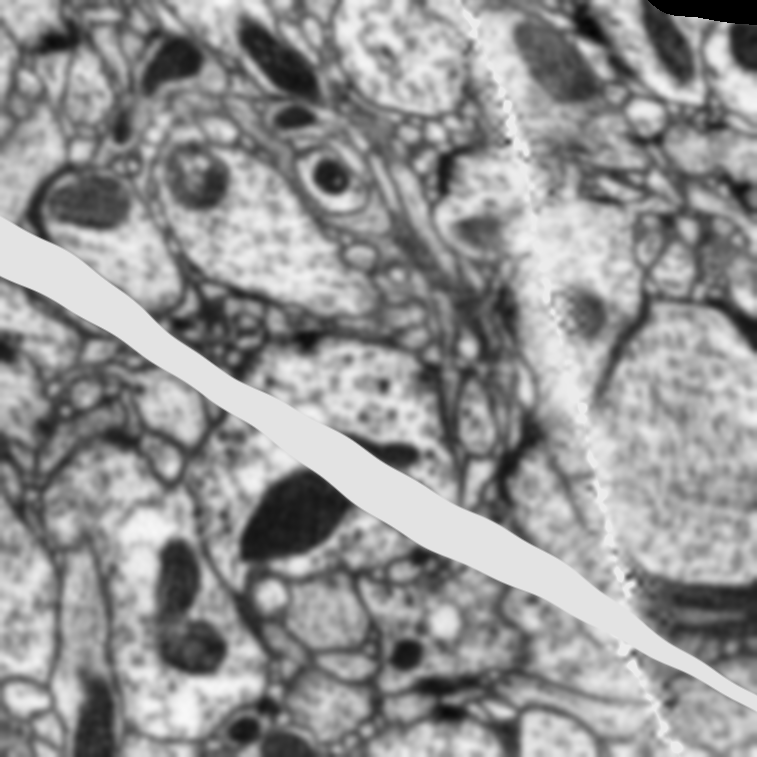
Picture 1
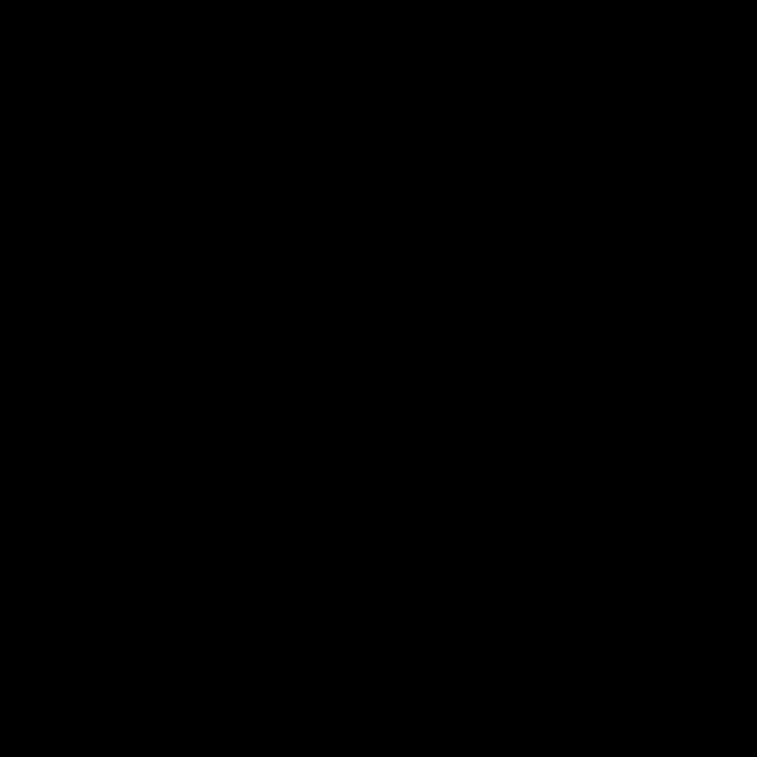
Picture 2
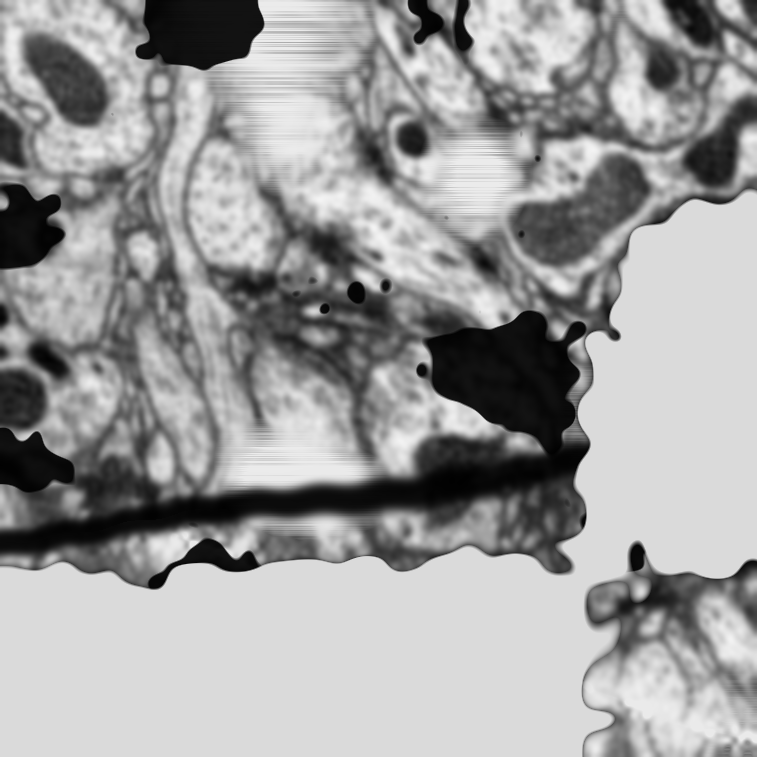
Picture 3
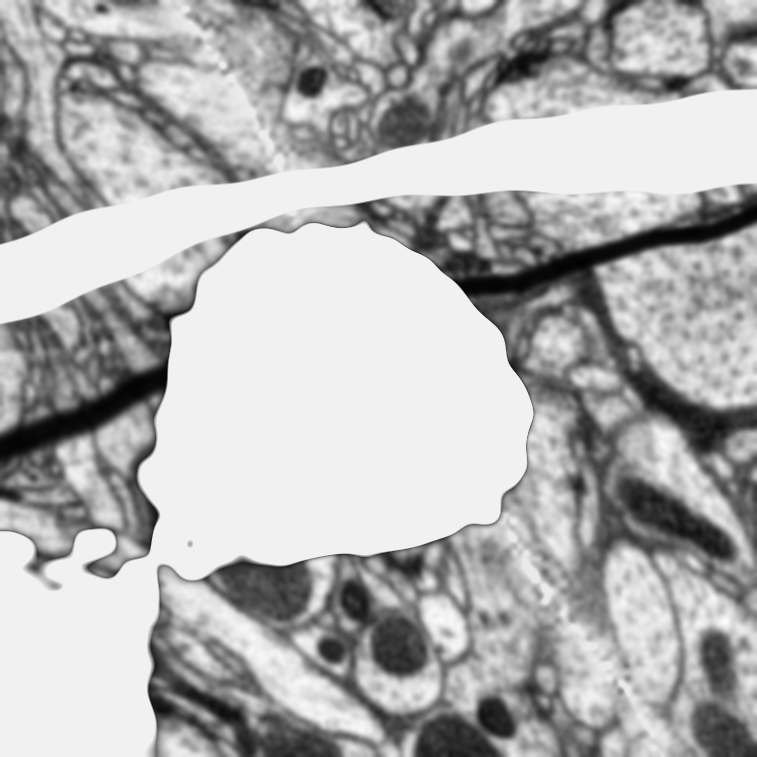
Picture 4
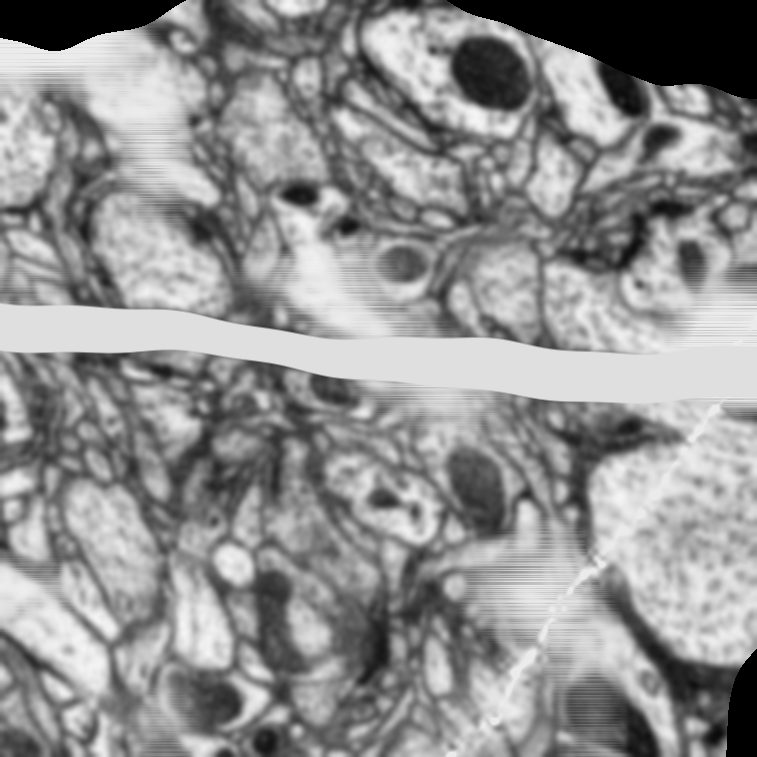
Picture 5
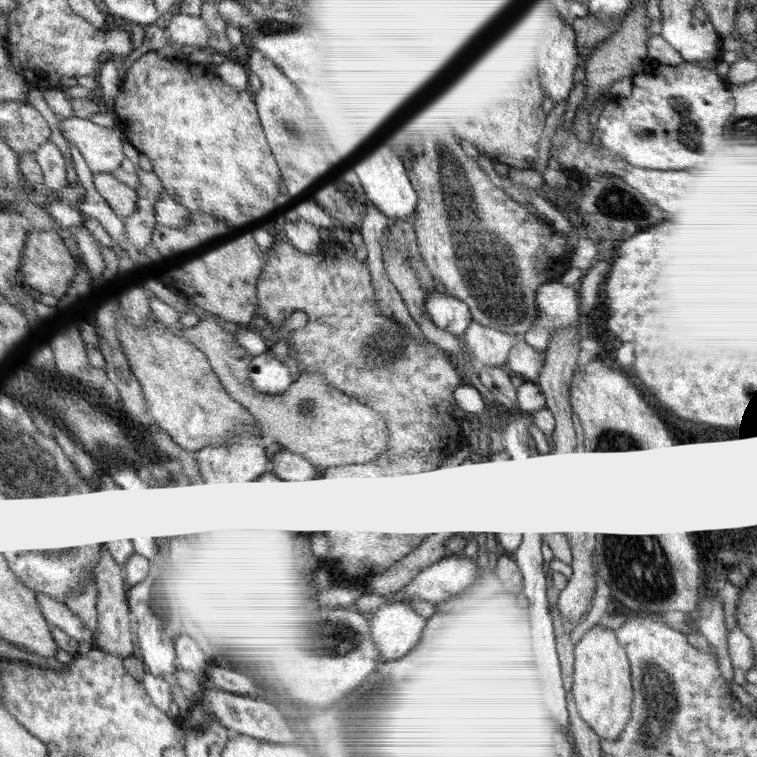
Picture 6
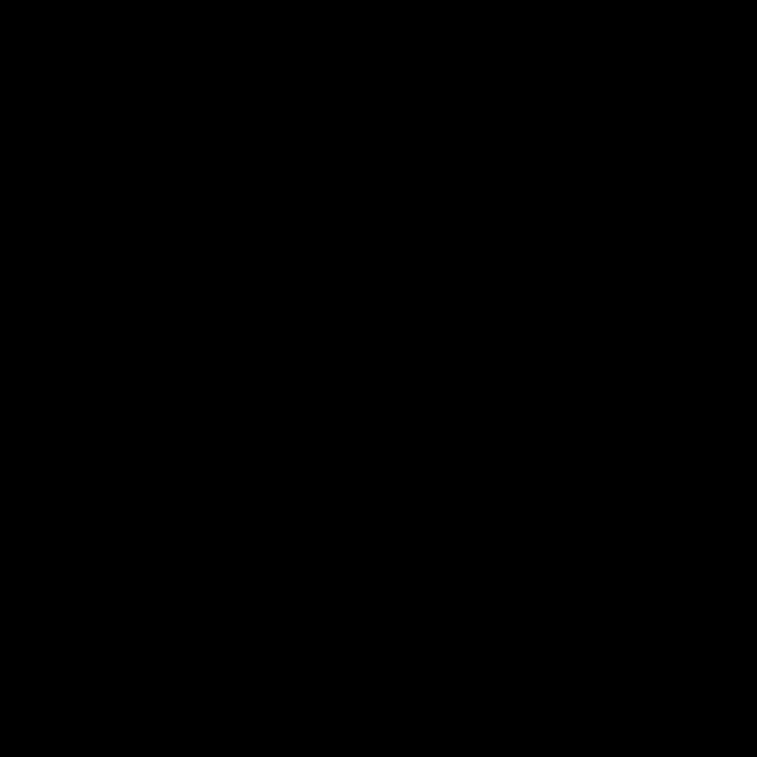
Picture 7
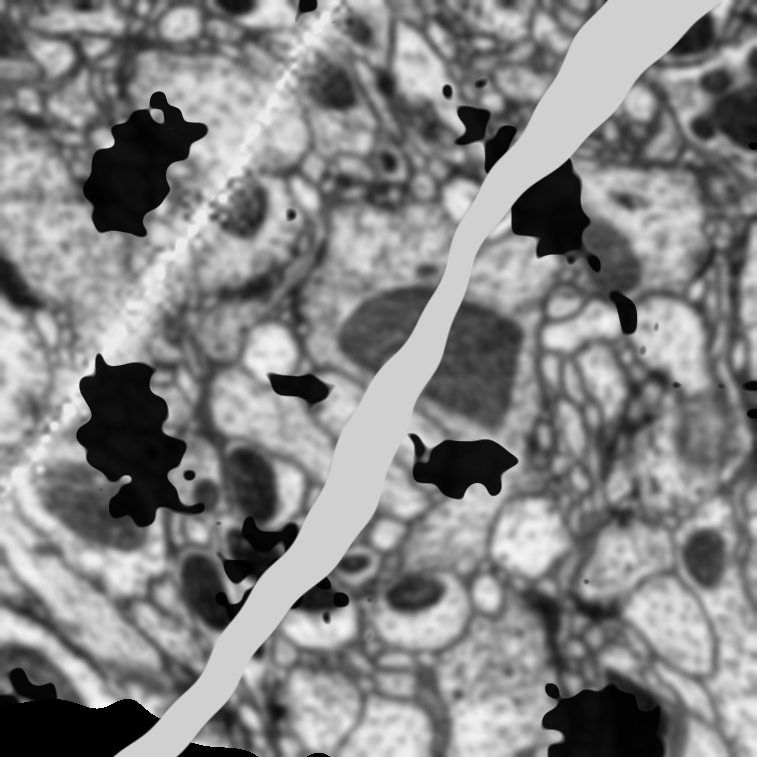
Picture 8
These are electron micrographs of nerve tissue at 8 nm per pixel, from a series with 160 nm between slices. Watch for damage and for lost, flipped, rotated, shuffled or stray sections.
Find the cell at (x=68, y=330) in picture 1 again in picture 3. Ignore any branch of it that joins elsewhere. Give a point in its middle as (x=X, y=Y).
(x=143, y=255)

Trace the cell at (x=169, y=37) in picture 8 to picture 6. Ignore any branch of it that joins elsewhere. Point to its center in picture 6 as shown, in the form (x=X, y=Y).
(x=187, y=31)

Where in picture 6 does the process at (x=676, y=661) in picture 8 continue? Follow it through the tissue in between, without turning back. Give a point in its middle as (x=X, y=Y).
(x=602, y=685)

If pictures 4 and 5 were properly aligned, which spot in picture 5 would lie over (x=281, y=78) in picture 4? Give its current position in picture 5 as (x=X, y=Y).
(x=287, y=187)

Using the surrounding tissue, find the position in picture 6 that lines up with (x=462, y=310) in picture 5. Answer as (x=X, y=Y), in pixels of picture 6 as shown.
(x=462, y=136)

